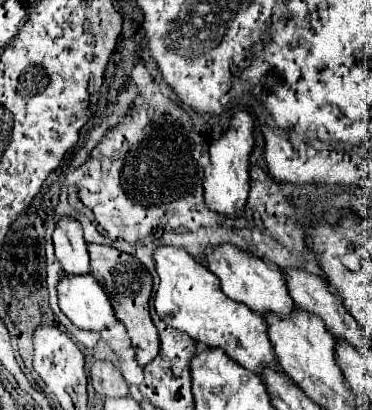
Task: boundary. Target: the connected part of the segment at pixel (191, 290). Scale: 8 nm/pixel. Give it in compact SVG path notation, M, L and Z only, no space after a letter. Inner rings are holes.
M160 246L154 252L154 260L156 272L160 276L154 308L170 328L186 332L190 338L208 348L222 348L228 358L258 376L264 376L266 368L282 372L268 336L268 324L248 306L228 300L228 296L224 296L220 288L218 276L214 276L180 248Z

